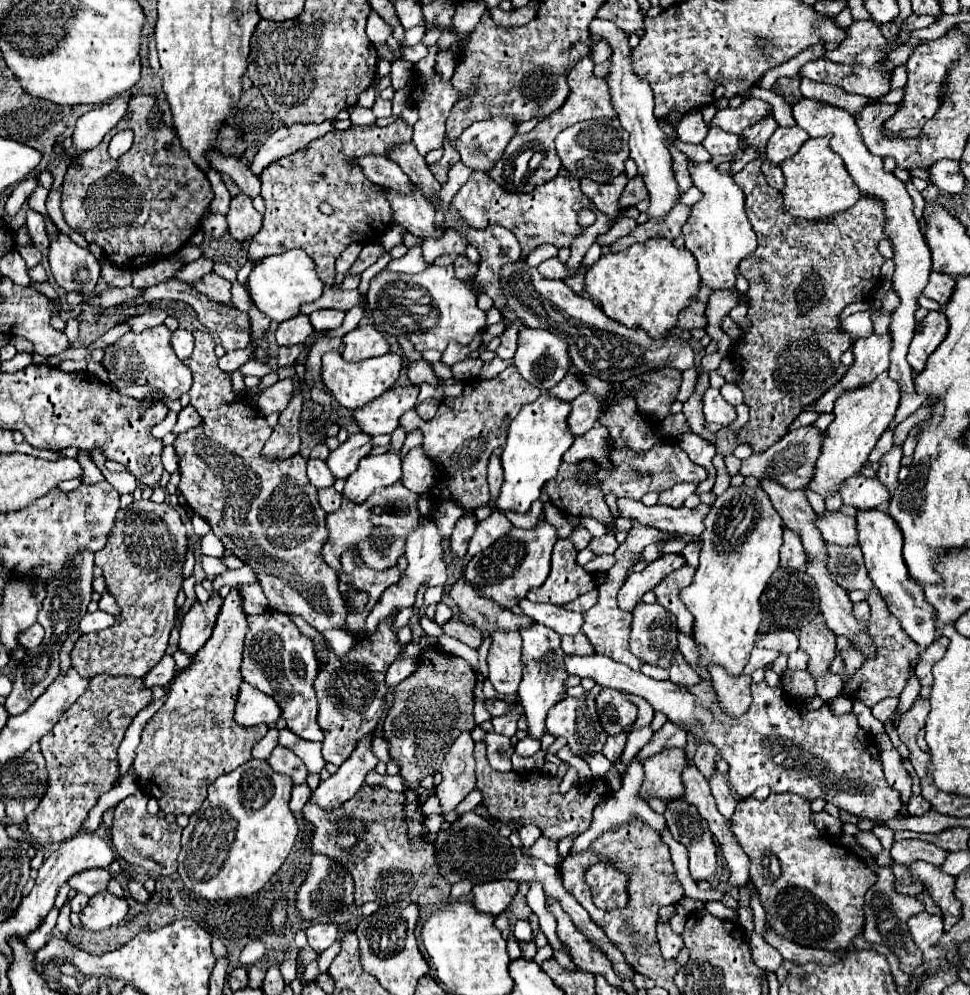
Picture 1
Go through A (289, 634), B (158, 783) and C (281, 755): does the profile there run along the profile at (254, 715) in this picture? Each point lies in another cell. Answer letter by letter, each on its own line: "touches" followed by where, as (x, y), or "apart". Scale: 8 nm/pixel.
A: touches (265, 693)
B: touches (234, 710)
C: apart

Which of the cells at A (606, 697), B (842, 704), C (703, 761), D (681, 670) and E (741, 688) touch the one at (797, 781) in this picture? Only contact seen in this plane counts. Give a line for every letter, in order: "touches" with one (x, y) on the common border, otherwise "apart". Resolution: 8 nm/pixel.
A: touches (612, 688)
B: touches (835, 713)
C: touches (711, 744)
D: touches (682, 686)
E: touches (720, 702)

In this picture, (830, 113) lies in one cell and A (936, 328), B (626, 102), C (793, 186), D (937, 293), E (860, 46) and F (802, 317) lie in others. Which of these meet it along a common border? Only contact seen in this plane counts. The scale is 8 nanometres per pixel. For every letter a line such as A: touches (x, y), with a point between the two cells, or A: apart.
A: touches (907, 351)
B: apart
C: touches (842, 160)
D: touches (927, 282)
E: apart
F: touches (884, 211)

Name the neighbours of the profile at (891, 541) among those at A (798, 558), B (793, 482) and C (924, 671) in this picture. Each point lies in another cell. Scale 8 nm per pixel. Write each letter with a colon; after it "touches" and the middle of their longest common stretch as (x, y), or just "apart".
A: apart
B: apart
C: touches (930, 643)

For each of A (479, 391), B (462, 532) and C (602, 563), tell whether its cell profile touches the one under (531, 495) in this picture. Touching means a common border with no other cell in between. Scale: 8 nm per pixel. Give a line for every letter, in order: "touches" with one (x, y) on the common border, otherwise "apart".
A: touches (515, 415)
B: apart
C: apart

